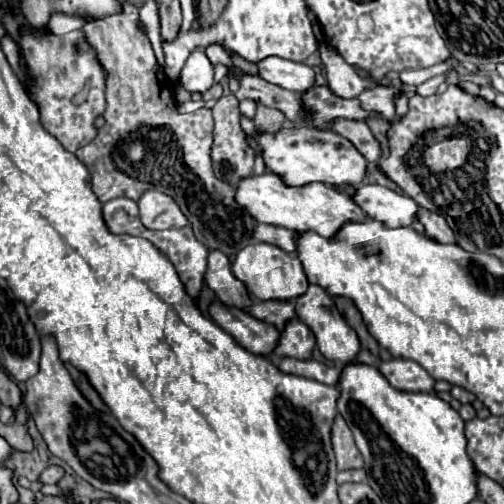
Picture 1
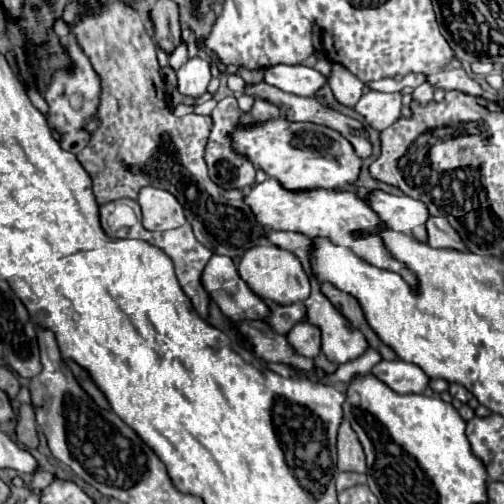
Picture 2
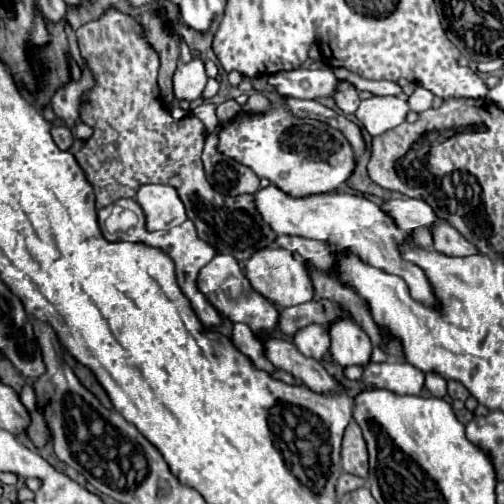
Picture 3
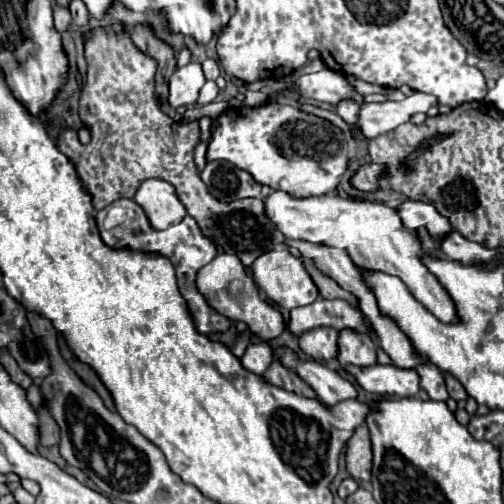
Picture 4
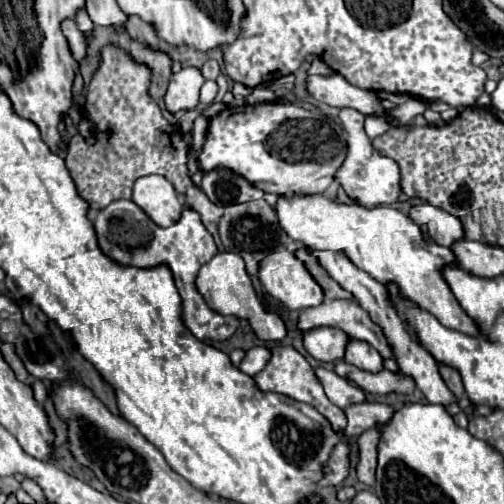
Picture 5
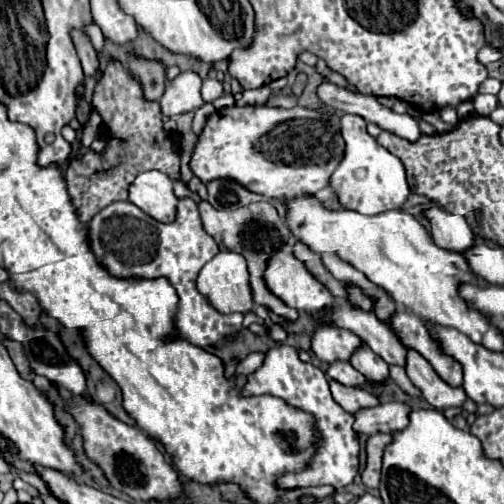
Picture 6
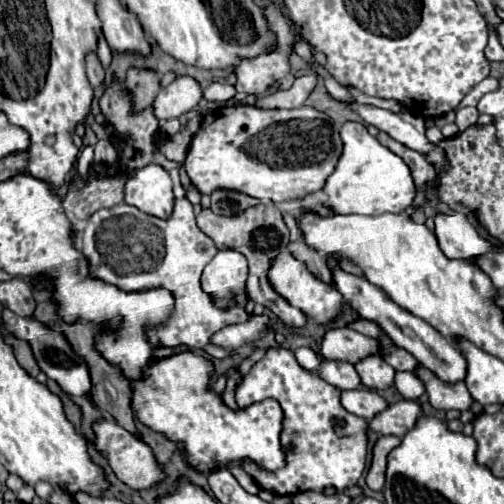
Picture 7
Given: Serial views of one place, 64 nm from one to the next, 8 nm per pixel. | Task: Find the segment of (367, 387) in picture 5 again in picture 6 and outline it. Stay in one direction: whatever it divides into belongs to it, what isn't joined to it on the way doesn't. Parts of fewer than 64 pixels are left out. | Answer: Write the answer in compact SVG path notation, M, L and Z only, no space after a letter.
M350 362L330 364L326 376L332 376L334 380L340 380L340 384L346 384L346 386L368 386L368 384L372 384Z

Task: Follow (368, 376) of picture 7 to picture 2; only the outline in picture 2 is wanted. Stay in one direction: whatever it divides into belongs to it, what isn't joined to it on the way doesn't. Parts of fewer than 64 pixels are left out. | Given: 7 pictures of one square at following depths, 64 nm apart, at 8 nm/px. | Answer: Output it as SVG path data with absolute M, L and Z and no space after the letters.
M312 278L312 292L302 304L306 306L306 322L318 326L322 332L322 354L330 362L350 362L368 348L368 344L364 344L364 334L340 316L332 302L322 294L316 278Z

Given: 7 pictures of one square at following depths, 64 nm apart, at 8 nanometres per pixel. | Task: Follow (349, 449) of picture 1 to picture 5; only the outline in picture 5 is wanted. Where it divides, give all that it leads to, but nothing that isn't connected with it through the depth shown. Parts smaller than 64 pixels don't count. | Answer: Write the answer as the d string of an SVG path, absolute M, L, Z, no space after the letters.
M368 428L358 436L356 476L360 482L368 486L374 484L374 474L376 474L376 440L380 440L380 432L376 432L374 428Z

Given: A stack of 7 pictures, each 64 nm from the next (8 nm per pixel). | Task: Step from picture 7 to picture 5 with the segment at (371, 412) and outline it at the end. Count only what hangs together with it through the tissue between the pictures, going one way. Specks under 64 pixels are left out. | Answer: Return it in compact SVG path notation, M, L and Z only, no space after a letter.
M316 366L312 370L314 370L316 378L320 380L328 400L332 404L336 404L338 408L346 408L348 404L364 402L364 390L360 390L356 384L340 378L334 370L326 370L322 366Z

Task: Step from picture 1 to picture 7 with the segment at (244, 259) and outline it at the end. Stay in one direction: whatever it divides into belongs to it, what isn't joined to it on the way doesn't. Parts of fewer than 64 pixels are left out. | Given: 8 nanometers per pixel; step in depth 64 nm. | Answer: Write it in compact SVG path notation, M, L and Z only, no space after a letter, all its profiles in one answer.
M288 250L280 252L272 260L272 266L268 270L268 280L270 280L272 288L282 298L286 298L286 302L290 306L300 308L308 318L312 318L316 322L330 322L332 318L336 318L340 314L340 304L342 304L340 292L332 284L324 284L322 280L312 276L312 272L308 272L308 268L300 260L296 260Z

